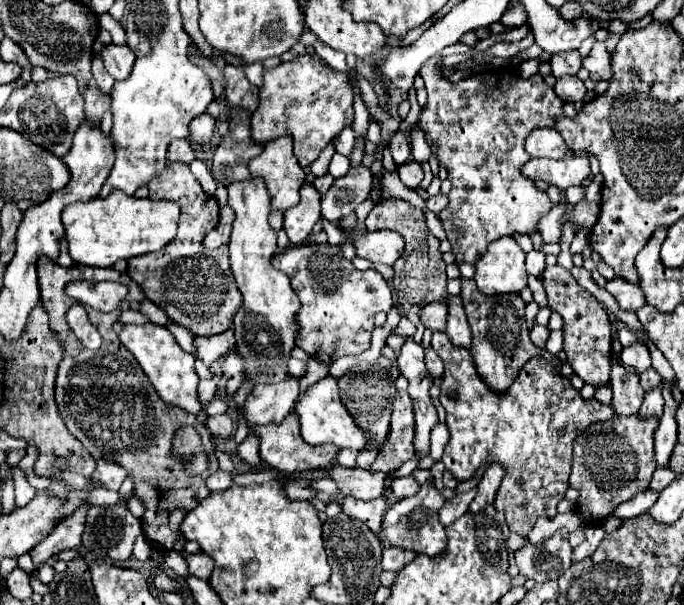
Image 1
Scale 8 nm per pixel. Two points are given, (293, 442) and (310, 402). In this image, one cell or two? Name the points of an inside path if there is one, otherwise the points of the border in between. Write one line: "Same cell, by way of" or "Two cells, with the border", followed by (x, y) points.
Two cells, with the border (296, 413), (299, 416), (300, 434), (303, 436), (304, 442), (307, 442), (309, 443), (309, 445), (312, 446), (333, 444), (339, 447), (340, 450)

